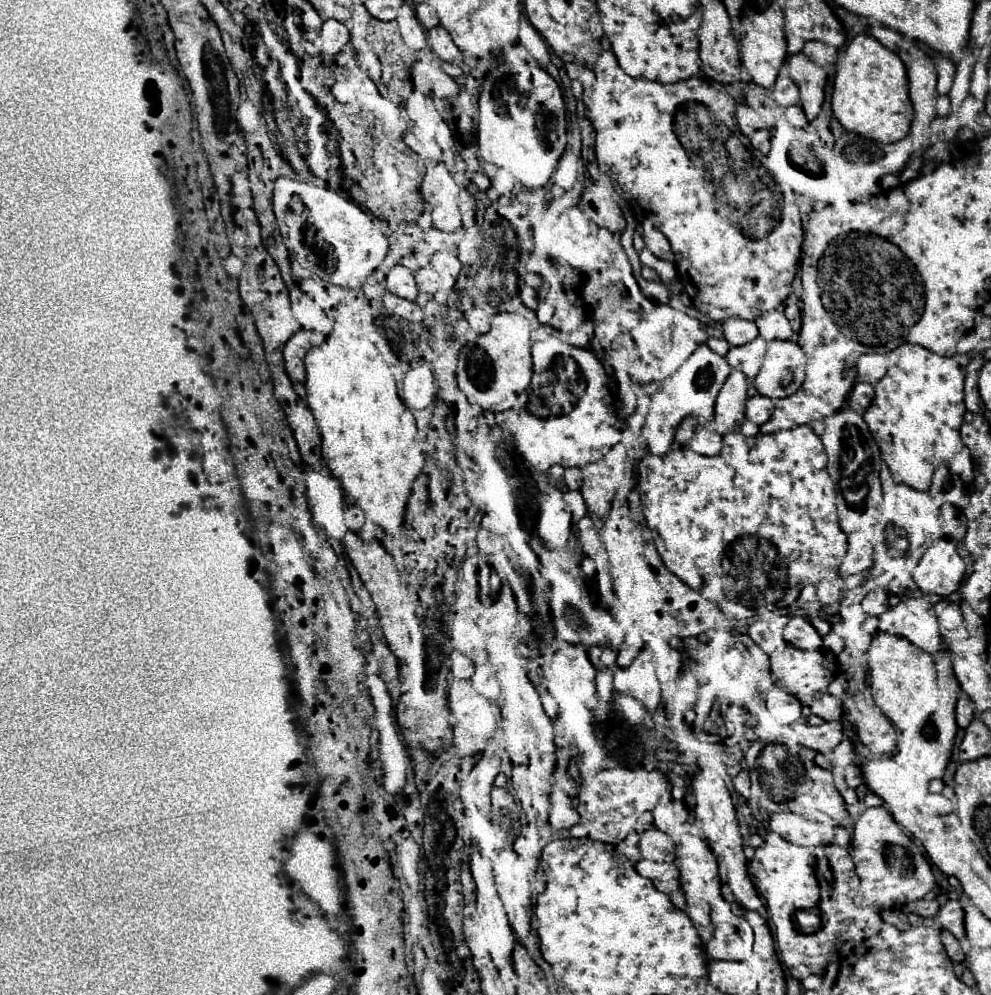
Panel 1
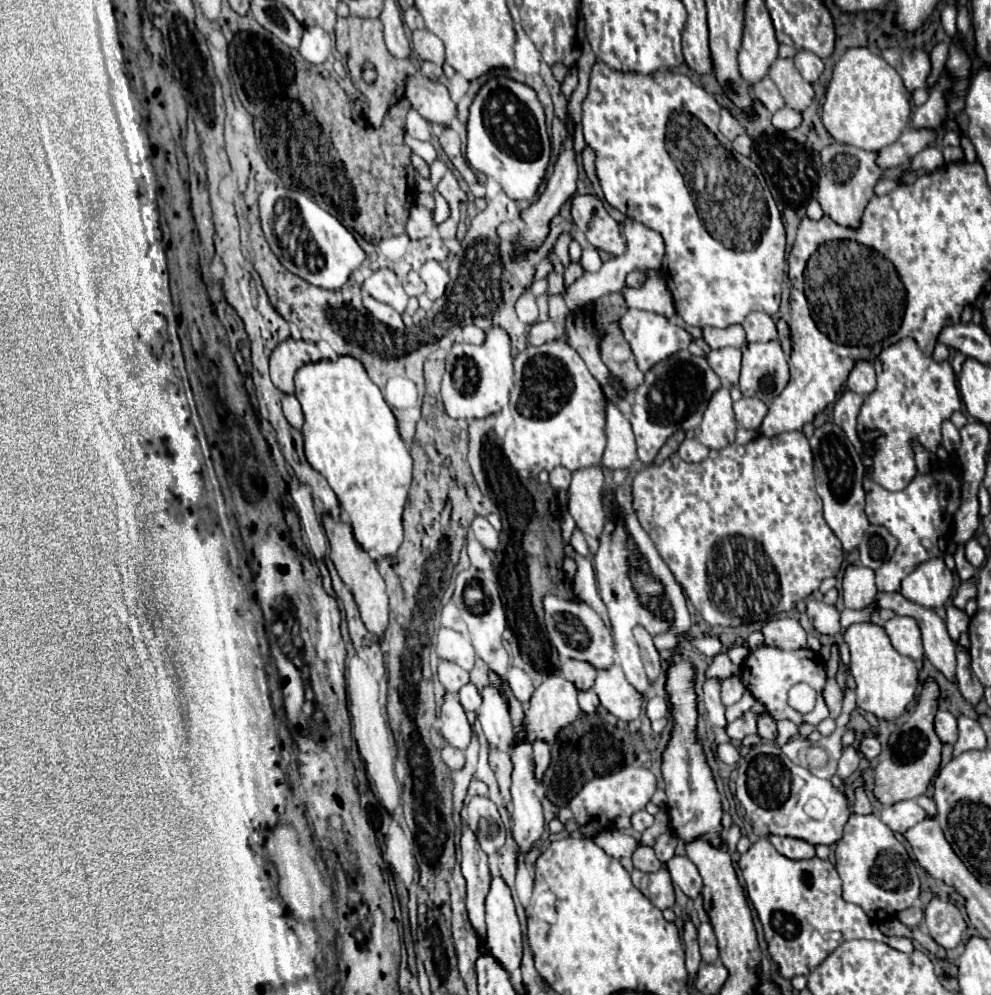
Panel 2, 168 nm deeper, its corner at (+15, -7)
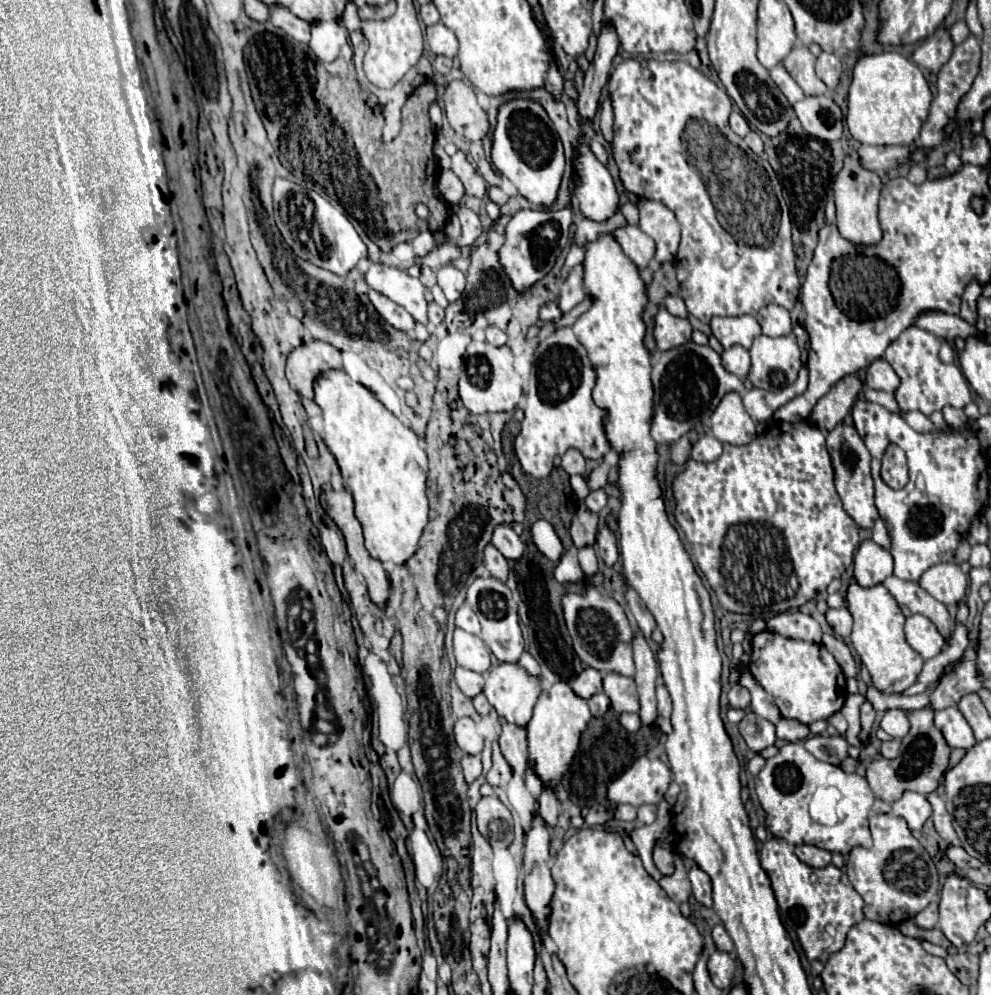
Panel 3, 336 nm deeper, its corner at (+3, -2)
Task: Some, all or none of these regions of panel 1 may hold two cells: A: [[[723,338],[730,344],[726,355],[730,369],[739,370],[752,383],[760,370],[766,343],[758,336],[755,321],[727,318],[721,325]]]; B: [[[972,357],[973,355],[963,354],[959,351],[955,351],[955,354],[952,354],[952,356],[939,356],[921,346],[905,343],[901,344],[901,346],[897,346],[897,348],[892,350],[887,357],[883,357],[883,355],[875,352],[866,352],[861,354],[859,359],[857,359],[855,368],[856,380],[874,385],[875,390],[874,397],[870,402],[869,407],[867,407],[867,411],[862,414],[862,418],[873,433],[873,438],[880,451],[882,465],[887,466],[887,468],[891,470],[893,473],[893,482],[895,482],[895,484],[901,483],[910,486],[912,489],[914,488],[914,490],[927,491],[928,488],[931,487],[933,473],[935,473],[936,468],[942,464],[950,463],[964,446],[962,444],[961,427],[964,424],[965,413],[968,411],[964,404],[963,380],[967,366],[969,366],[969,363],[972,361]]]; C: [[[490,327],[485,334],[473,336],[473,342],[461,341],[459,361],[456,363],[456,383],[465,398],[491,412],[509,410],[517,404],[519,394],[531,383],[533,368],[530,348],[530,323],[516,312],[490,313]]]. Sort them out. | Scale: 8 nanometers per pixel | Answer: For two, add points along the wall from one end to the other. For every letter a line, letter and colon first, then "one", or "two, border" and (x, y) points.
A: two, border (757, 336), (745, 343), (730, 347)
B: two, border (886, 357), (887, 371), (874, 385)
C: one

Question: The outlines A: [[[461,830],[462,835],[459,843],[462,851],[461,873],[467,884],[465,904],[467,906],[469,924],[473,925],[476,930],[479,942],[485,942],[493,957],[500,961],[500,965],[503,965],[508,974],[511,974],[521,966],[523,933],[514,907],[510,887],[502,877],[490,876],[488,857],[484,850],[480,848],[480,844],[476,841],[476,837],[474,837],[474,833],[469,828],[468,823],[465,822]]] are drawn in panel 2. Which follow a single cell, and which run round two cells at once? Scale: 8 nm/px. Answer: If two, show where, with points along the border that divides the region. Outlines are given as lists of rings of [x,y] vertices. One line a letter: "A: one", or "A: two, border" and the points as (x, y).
A: two, border (492, 877), (487, 892), (484, 895), (485, 941)

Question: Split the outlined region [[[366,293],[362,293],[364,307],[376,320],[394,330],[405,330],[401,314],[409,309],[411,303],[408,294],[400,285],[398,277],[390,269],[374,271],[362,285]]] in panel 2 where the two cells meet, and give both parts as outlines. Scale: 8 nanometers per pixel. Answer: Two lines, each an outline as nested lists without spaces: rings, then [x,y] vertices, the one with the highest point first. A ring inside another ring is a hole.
[[[378,269],[374,271],[362,285],[362,289],[377,301],[383,301],[396,309],[398,313],[404,313],[409,309],[406,303],[411,303],[408,294],[400,285],[398,277],[390,269]]]
[[[362,293],[362,302],[364,307],[376,320],[381,321],[387,327],[391,327],[394,330],[405,330],[405,325],[402,322],[401,313],[398,313],[396,309],[393,309],[390,305],[383,303],[383,301],[377,301],[374,297],[368,293]]]

